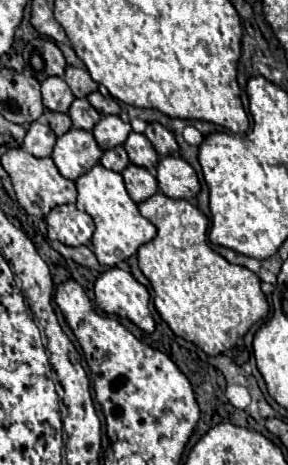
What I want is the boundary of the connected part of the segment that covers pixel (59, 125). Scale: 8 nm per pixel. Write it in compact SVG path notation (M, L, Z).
M45 111L45 113L49 115L49 127L57 135L63 135L63 133L67 133L73 127L73 123L71 123L71 119L69 119L67 113L51 113L51 111Z

